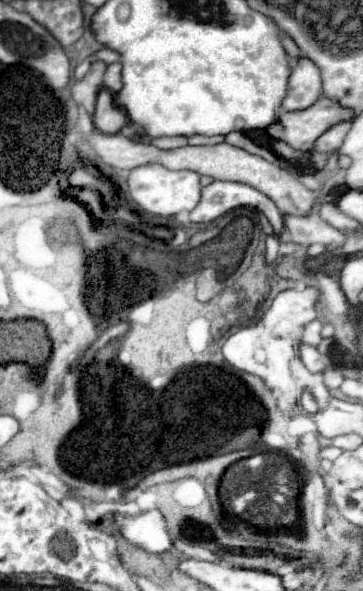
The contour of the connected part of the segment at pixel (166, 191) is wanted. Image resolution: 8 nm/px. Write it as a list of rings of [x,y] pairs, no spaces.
[[[147,164],[133,168],[129,174],[129,194],[131,198],[149,214],[153,216],[177,216],[181,212],[191,212],[195,204],[199,204],[201,196],[201,176],[191,170],[169,170],[163,168],[161,164]]]

